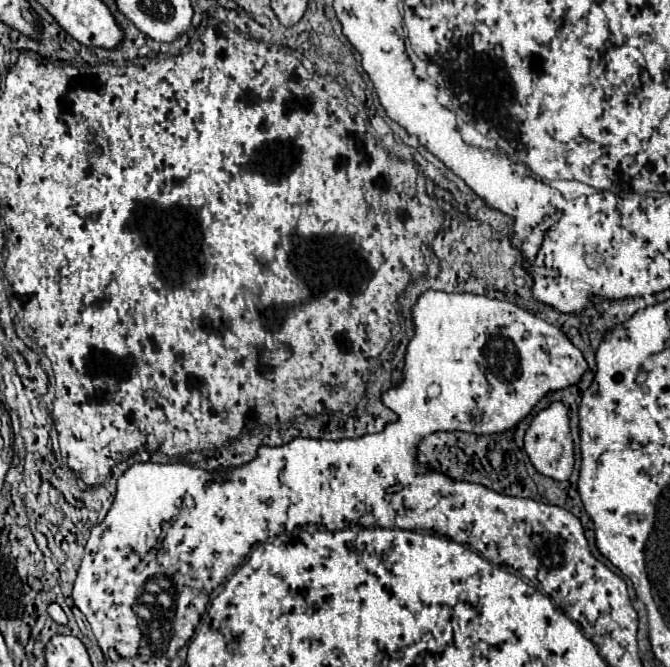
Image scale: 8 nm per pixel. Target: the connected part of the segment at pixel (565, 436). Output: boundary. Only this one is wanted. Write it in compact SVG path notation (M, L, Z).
M552 402L535 415L525 434L525 452L529 454L533 466L539 472L543 472L545 476L556 481L569 480L569 476L573 472L573 464L575 464L575 448L573 448L568 411L561 402Z

